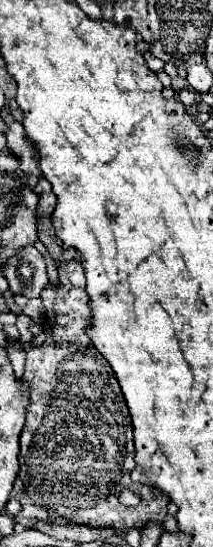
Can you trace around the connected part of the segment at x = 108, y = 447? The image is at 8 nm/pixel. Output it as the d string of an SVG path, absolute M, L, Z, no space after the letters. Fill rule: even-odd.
M74 259L66 261L66 265L58 265L58 281L58 285L48 283L40 295L46 307L42 323L46 341L26 353L26 369L22 377L32 385L32 405L26 409L26 425L20 435L20 481L24 483L26 495L34 505L50 509L58 517L64 517L76 525L124 531L130 527L142 529L150 521L162 523L166 517L166 505L170 497L162 493L162 501L158 501L158 497L152 495L152 487L138 485L130 479L130 471L134 469L132 417L122 397L118 379L110 369L110 363L102 357L102 353L94 349L86 333L86 329L90 327L92 309L90 297L86 293L86 277L82 263ZM128 487L132 487L132 491L142 497L140 505L126 507L120 503L118 495Z

